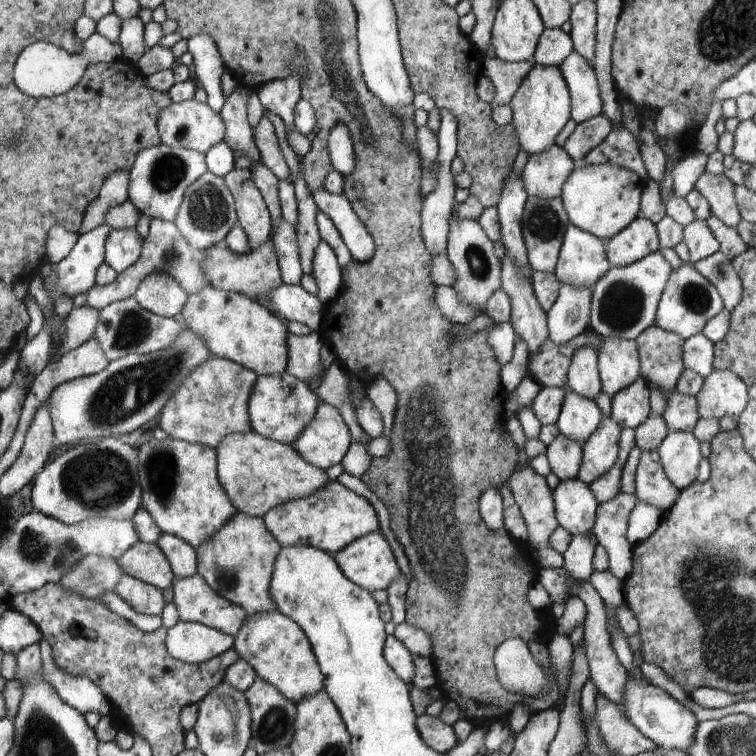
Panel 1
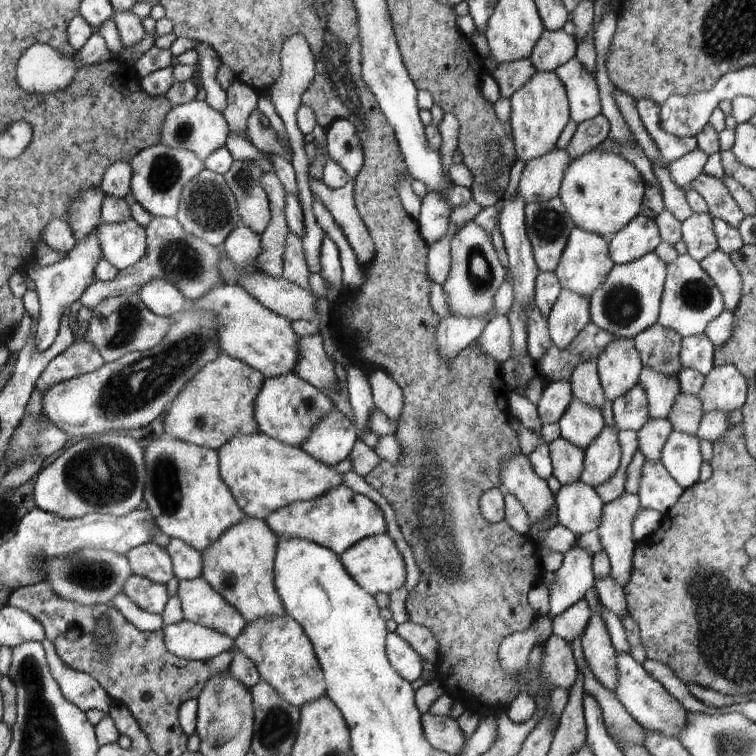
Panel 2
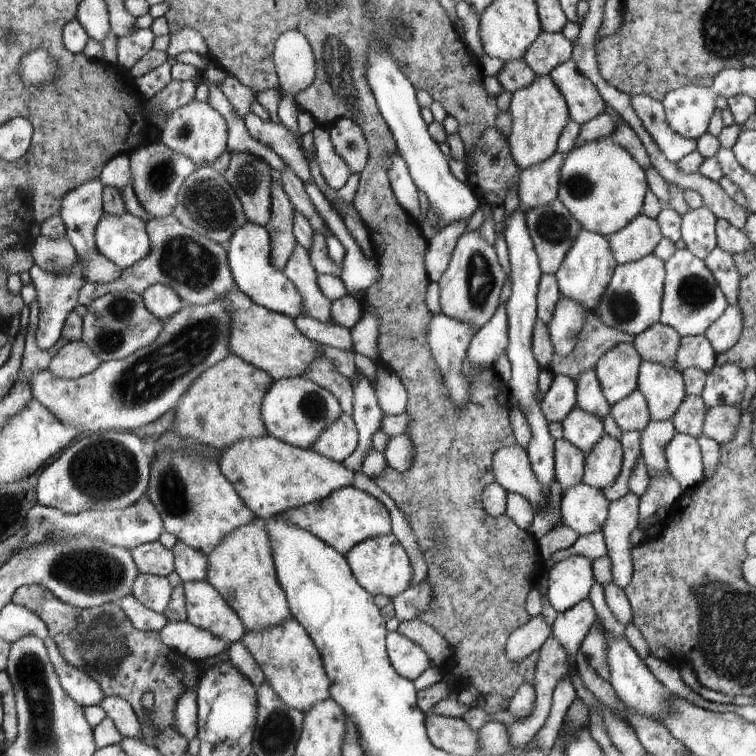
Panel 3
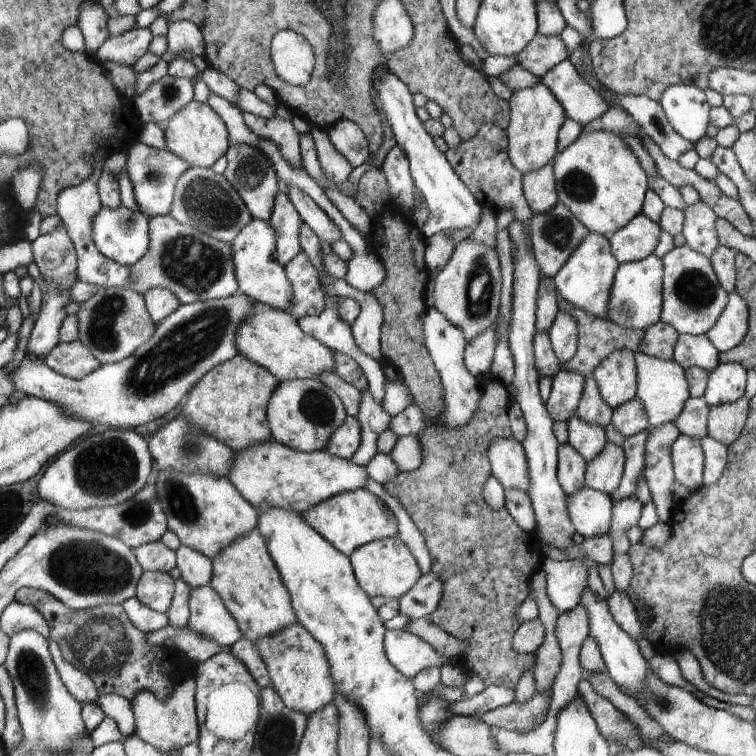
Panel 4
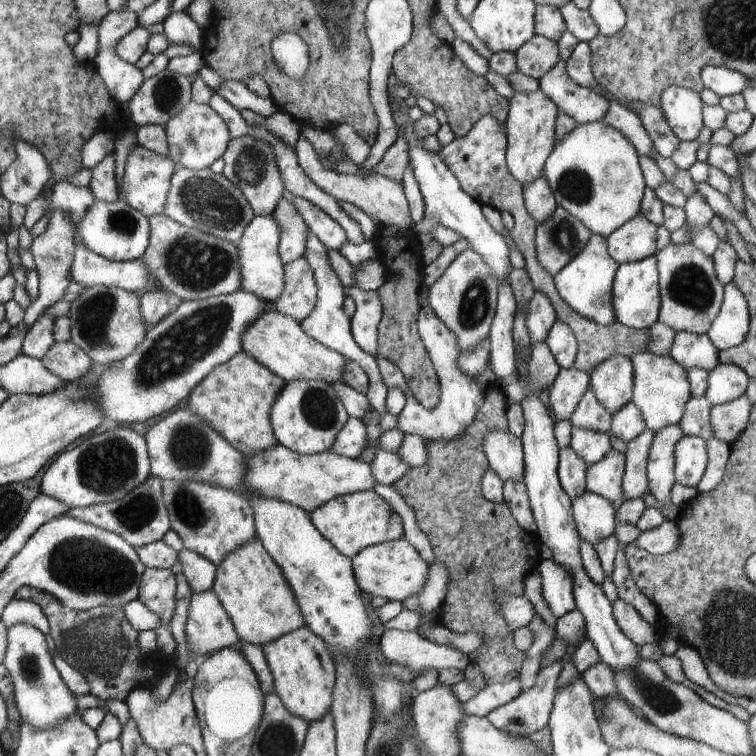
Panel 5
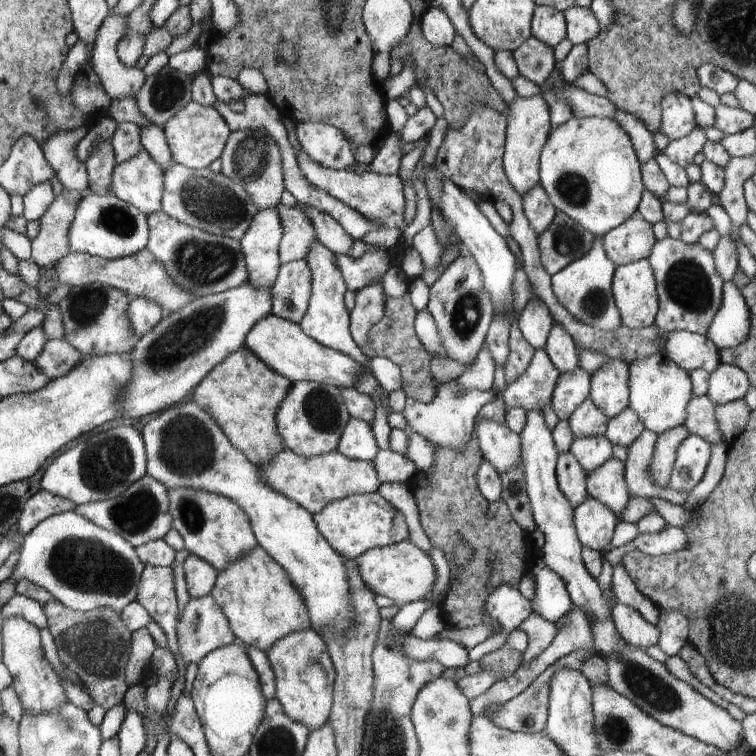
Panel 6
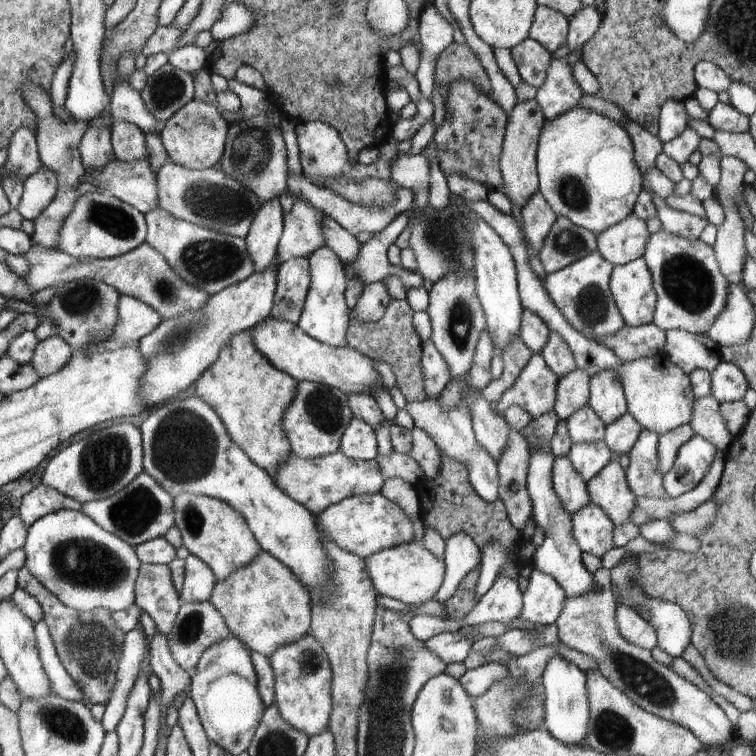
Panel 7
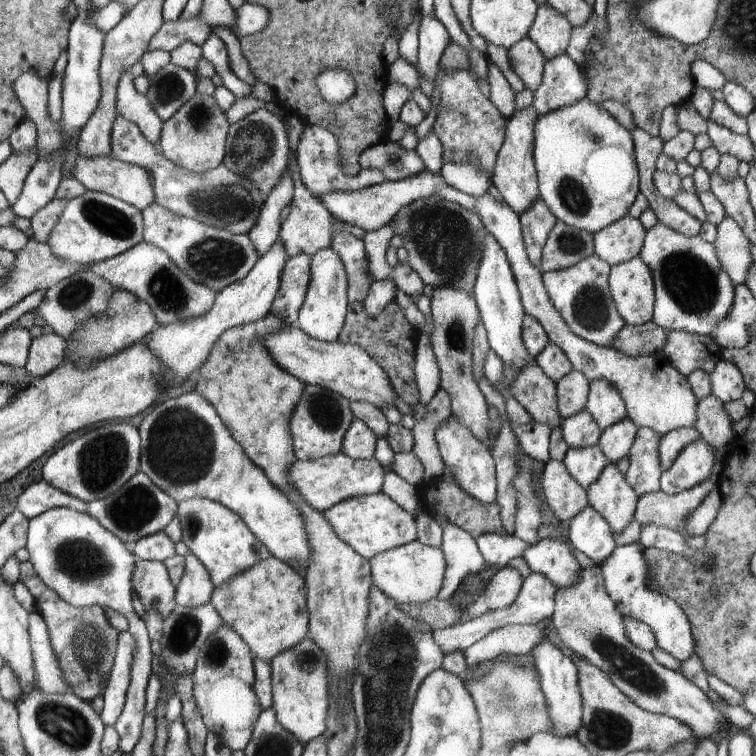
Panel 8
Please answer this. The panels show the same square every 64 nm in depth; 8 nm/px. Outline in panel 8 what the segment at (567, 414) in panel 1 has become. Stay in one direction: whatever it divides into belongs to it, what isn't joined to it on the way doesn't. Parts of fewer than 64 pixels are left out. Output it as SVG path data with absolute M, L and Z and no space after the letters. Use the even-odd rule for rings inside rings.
M598 444L588 448L571 448L562 462L572 480L576 480L576 484L580 484L584 490L598 480L608 464Z

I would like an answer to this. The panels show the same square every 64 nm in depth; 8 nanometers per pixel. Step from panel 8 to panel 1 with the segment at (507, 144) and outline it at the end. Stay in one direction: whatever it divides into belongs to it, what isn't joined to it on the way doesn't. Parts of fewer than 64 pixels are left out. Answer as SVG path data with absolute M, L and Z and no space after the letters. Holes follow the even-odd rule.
M534 65L530 74L522 80L509 106L520 151L526 152L526 156L540 154L555 144L556 136L571 120L571 98L558 67Z

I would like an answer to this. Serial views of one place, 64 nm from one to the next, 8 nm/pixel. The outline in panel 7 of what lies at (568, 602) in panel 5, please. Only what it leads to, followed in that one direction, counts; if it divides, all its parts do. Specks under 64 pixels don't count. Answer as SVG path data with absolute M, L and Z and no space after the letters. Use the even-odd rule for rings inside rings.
M534 567L523 594L522 613L516 621L522 619L535 625L554 625L566 599L564 589L553 576Z

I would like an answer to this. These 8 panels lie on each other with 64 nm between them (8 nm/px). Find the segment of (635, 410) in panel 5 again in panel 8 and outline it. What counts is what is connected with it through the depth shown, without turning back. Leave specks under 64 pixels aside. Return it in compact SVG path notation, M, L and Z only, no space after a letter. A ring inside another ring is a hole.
M627 417L602 431L598 446L604 452L608 463L616 465L616 462L628 457L628 452L636 438L636 430L638 430L637 425Z

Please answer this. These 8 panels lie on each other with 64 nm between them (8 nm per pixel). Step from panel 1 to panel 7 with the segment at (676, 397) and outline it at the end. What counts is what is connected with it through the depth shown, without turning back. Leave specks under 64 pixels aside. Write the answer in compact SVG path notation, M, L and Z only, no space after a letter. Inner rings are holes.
M711 394L707 397L696 399L691 408L692 418L688 425L696 435L707 440L718 450L725 451L734 436L730 434L719 411L720 405Z

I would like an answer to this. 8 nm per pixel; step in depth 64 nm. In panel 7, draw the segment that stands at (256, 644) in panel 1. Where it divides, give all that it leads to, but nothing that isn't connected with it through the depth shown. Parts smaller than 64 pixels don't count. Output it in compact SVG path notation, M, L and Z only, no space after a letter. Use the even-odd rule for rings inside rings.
M312 633L298 640L280 645L270 656L275 676L275 703L280 716L294 728L300 729L310 738L328 729L332 710L332 667L328 655Z

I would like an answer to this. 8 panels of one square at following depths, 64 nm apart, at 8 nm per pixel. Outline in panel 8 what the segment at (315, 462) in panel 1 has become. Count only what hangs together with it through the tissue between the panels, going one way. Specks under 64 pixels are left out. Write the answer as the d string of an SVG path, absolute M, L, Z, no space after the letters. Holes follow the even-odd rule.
M354 417L344 436L342 453L353 460L375 459L376 444L374 432Z

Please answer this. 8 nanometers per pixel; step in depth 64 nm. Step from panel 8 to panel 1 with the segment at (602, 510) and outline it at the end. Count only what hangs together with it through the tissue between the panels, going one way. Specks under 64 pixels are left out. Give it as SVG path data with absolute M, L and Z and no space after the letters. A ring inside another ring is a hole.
M611 417L602 418L596 432L582 445L582 464L578 479L586 485L604 476L616 464L622 429Z

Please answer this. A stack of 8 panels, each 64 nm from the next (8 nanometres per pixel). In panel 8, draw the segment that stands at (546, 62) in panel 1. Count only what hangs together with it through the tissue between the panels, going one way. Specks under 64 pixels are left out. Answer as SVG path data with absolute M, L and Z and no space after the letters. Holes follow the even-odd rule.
M529 37L524 38L508 49L508 58L514 74L522 80L524 87L532 92L536 91L542 81L544 66L547 62L536 44Z

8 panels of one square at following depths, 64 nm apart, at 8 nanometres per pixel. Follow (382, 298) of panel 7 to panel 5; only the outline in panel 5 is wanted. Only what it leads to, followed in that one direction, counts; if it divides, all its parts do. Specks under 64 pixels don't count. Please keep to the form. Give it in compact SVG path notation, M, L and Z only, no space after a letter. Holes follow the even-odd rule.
M356 285L344 287L346 297L352 297L356 305L355 315L351 318L351 331L356 344L371 354L377 356L379 342L379 324L383 317L383 306L376 291L363 291Z

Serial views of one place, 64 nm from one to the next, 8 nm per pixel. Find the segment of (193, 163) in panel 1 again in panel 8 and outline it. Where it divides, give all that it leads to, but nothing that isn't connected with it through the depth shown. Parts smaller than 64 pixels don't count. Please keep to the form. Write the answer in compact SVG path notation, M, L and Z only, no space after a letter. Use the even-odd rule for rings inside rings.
M112 155L96 156L96 158L86 158L86 156L78 156L74 162L74 170L72 170L72 178L83 184L87 191L98 192L112 196L118 200L122 200L125 204L134 206L138 211L144 210L155 202L153 190L154 181L151 174L128 162L123 162Z

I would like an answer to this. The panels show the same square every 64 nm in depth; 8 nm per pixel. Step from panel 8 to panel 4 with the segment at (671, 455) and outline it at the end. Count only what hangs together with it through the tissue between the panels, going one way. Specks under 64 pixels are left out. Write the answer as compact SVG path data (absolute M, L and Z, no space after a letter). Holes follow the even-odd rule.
M671 422L657 427L650 426L649 430L645 444L643 475L648 483L659 522L669 524L675 519L672 512L673 491L677 489L670 449L681 432Z

